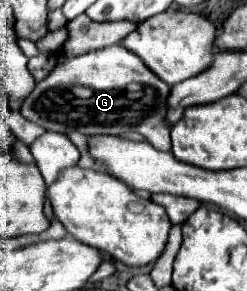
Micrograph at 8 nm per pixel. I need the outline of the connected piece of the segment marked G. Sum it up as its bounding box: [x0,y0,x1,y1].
[20,44,170,152]

